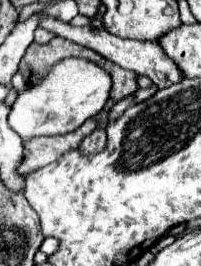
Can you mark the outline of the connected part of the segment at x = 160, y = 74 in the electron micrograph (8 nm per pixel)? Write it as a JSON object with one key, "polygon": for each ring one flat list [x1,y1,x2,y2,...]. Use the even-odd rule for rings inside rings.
{"polygon":[[46,18,42,20,40,24,42,28,46,30,52,30,56,36,62,36,62,38,68,38,80,46,86,46,98,54,102,54,104,58,108,58,110,62,126,68,126,70,132,70,136,74,142,74,142,76,148,76,158,88,168,88,176,82,182,82,182,70,174,64,174,60,170,60,166,56,166,52,160,48,160,44,156,42,138,42,138,40,124,40,124,38,118,38,114,34,110,34,106,28,92,28,92,26,84,26,84,28,76,28,76,26,70,26,66,22,60,22,60,20,54,20,54,18]]}

